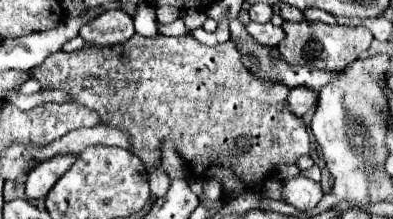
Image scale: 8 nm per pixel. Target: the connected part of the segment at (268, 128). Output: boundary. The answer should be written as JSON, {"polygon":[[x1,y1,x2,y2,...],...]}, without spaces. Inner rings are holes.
{"polygon":[[134,35,130,41,122,43,122,45,114,45,114,47,92,47,92,49,80,49,80,51,72,51,72,53,64,53,64,51,58,51,58,53,52,53,42,65,36,67,38,73,34,73,34,77,42,83,44,89,64,89,70,93,72,101,76,103,82,103,86,105,88,109,94,109,100,117,102,117,102,123,110,123,110,125,118,125,120,129,126,129,130,133,130,141,134,145,134,153,144,161,144,165,152,165,160,159,160,141,162,139,170,139,174,143,174,147,182,153,190,173,198,179,218,179,222,181,224,185,224,197,226,199,234,199,238,197,242,191,248,191,248,189,260,189,264,179,274,171,276,165,280,163,286,163,286,165,292,165,298,157,302,155,308,155,310,153,310,139,308,139,308,131,302,123,302,119,294,117,290,113,290,109,286,109,286,95,290,89,286,89,284,85,278,85,278,83,266,83,266,81,260,81,256,79,254,75,248,73,248,69,242,65,240,61,240,53,236,49,236,45,232,41,226,41,222,45,216,45,216,47,206,47,202,43,198,43,192,35,182,35,182,37,164,37,164,35,158,35,154,39,148,39,148,37,142,37,142,35]]}

